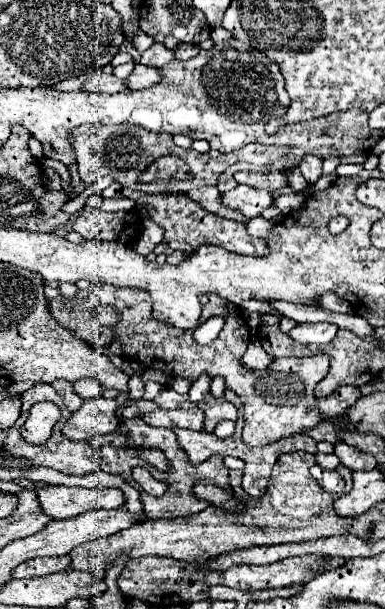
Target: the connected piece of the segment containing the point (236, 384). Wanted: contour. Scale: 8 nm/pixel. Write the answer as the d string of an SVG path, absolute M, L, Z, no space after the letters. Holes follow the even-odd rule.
M95 286L93 290L77 290L73 298L55 296L49 300L49 312L51 316L65 326L71 334L79 336L88 342L94 349L99 351L99 344L110 346L114 339L117 339L123 356L131 362L141 364L141 368L161 368L171 378L185 378L189 382L195 382L201 374L209 374L211 378L223 376L225 384L231 392L235 392L245 408L245 426L243 426L243 440L247 446L265 446L271 444L283 436L291 434L303 434L303 430L313 428L321 422L321 416L315 410L315 396L313 388L319 380L325 378L329 370L329 358L325 354L309 356L307 358L277 358L271 366L263 370L251 370L243 366L241 358L247 350L247 332L249 326L243 318L243 330L241 330L241 314L237 306L231 302L225 302L214 294L200 296L202 313L200 323L214 315L225 318L225 326L217 340L213 340L209 346L199 346L193 342L191 330L181 330L159 322L153 316L153 300L149 292L143 289L116 287L116 286ZM99 304L113 306L119 314L118 325L114 329L101 326L93 320L93 310Z

